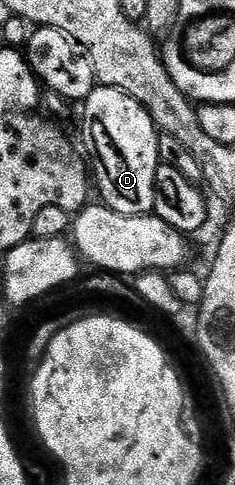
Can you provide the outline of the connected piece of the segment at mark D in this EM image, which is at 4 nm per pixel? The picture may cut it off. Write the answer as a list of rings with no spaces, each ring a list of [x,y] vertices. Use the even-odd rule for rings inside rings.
[[[96,86],[93,92],[83,100],[81,111],[81,139],[85,142],[84,154],[91,160],[91,175],[95,180],[95,191],[101,194],[100,202],[120,215],[147,215],[153,211],[155,201],[155,177],[160,164],[159,132],[153,118],[135,101],[119,89]]]

